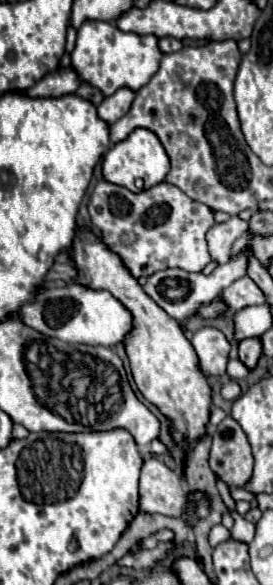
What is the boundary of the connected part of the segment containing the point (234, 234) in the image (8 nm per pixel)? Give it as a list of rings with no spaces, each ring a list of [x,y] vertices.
[[[231,217],[227,223],[213,225],[207,233],[211,259],[215,263],[227,263],[235,239],[239,239],[245,231],[247,231],[247,221],[241,221],[239,217]]]

